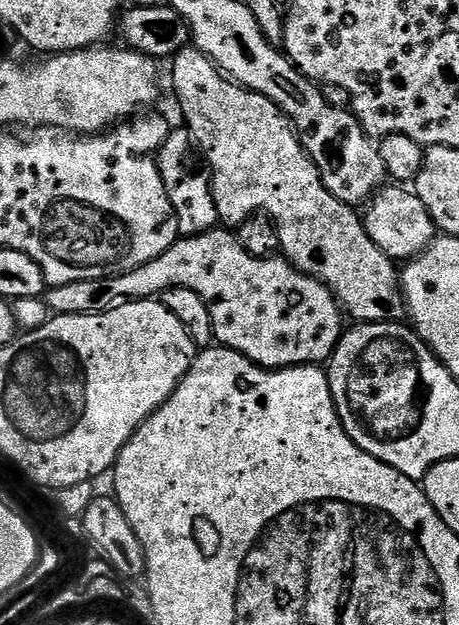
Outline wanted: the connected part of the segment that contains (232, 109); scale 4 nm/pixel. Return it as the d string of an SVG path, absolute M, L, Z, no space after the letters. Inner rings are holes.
M186 48L173 55L173 90L181 105L192 141L205 153L209 161L213 199L218 219L226 227L236 228L254 212L264 212L273 219L279 232L281 250L296 270L317 278L336 296L344 313L353 317L354 323L401 322L407 314L405 295L401 293L401 275L394 259L388 258L377 247L375 240L365 231L362 215L343 200L331 196L309 158L301 147L293 123L267 96L246 90L236 82L229 81L213 62L196 48Z

